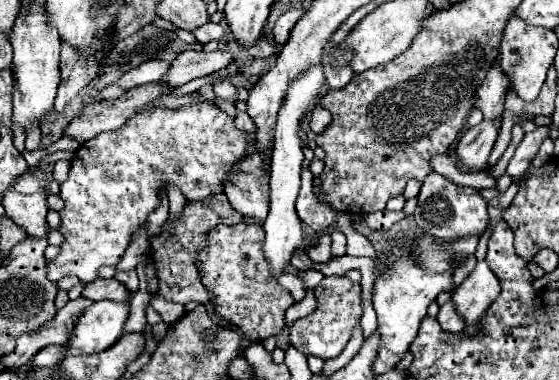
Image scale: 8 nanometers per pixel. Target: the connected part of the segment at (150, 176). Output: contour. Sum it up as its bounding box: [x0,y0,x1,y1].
[48,100,248,284]

